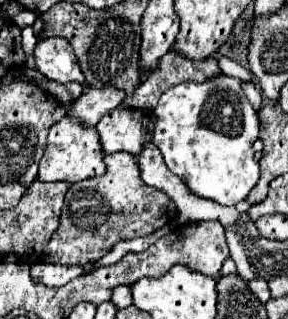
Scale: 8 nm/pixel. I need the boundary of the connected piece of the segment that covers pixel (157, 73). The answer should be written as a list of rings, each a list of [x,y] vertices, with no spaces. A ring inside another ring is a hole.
[[[170,50],[166,56],[160,58],[158,66],[146,74],[142,84],[134,90],[134,94],[124,100],[124,106],[152,110],[158,104],[162,92],[166,92],[168,88],[186,80],[204,82],[210,80],[216,72],[220,72],[220,68],[212,58],[194,62],[194,60],[184,60],[182,56],[176,56]]]

